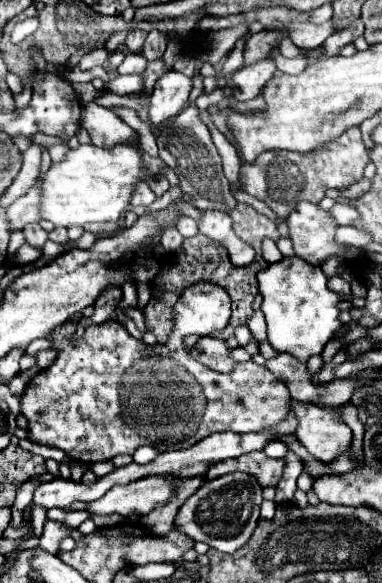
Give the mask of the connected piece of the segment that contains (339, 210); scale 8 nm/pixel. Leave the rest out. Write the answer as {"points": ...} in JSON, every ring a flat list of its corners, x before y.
{"points":[[337,203,333,209,331,209,331,215,335,217,335,221,339,225,351,225,357,221,357,209,353,209,351,205,347,203]]}

